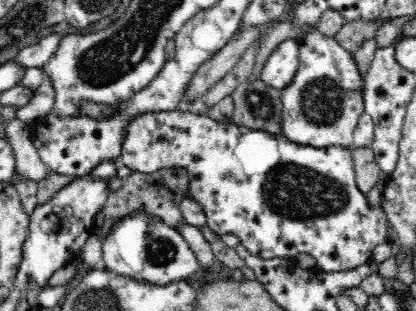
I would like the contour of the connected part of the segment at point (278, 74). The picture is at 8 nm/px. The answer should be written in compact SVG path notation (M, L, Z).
M285 38L266 59L260 79L278 90L286 88L299 67L299 41Z

